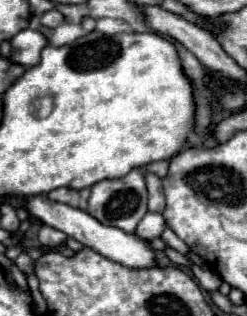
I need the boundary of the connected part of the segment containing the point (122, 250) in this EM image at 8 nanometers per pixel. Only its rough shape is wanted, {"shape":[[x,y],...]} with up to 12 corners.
{"shape":[[28,198],[28,212],[128,268],[154,264],[138,236],[84,210]]}

